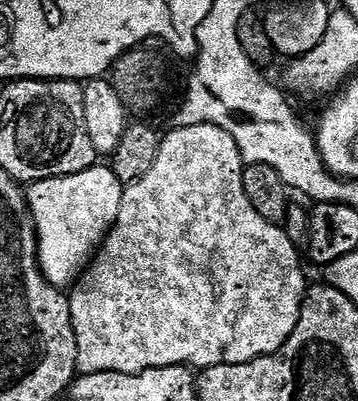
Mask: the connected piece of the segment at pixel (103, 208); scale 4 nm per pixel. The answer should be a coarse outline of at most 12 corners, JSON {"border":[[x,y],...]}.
{"border":[[110,167],[26,189],[39,269],[64,290],[117,222]]}

